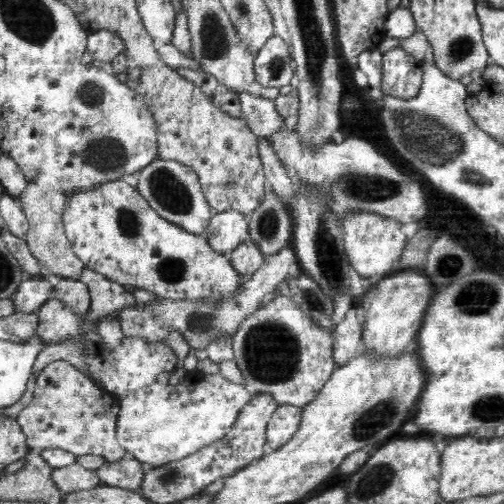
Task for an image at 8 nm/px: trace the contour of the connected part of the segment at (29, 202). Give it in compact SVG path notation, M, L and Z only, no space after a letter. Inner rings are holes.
M28 183L24 192L17 197L22 201L23 211L28 219L29 230L25 236L31 253L37 258L46 275L56 278L76 279L80 270L85 268L84 263L72 250L66 236L62 214L66 208L67 195L58 191L48 191L47 187Z

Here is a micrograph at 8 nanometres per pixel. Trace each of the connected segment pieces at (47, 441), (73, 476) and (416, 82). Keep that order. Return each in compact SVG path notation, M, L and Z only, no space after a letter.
M66 361L50 362L36 379L33 399L15 418L30 449L61 449L76 456L94 454L116 462L127 454L117 440L119 398L96 386L92 378Z
M76 463L62 468L54 468L52 481L66 494L80 490L91 490L102 485L95 470L86 469Z
M398 46L382 54L381 78L379 93L408 100L419 94L423 70L419 60Z

